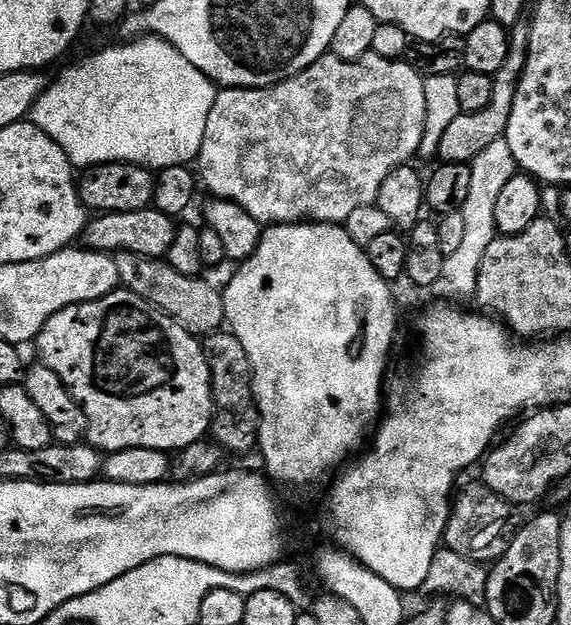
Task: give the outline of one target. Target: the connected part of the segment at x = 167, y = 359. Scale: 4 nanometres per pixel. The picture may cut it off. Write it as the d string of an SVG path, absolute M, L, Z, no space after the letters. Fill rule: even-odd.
M119 289L110 295L100 297L96 301L77 303L52 317L44 325L36 340L38 351L42 354L41 362L64 381L70 391L70 396L80 405L86 418L86 439L90 446L97 447L103 453L113 453L124 449L156 449L167 453L183 451L188 445L201 443L207 438L210 420L214 418L214 394L210 384L210 366L206 360L203 344L195 336L189 335L174 319L168 318L162 311L158 311L146 299L141 299L136 293Z

